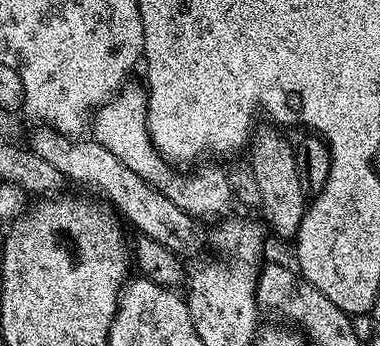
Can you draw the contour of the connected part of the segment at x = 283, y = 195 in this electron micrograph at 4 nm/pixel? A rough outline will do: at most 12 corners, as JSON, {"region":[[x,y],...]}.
{"region":[[260,128],[248,162],[273,234],[297,236],[308,206],[294,143]]}

